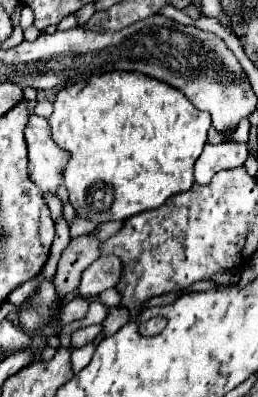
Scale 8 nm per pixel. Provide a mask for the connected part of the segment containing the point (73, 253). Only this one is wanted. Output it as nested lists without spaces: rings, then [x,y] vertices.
[[[79,236],[71,240],[71,244],[63,250],[57,274],[53,278],[57,294],[61,298],[69,298],[71,294],[77,292],[83,270],[101,256],[99,248],[101,240],[95,240],[93,236]]]

